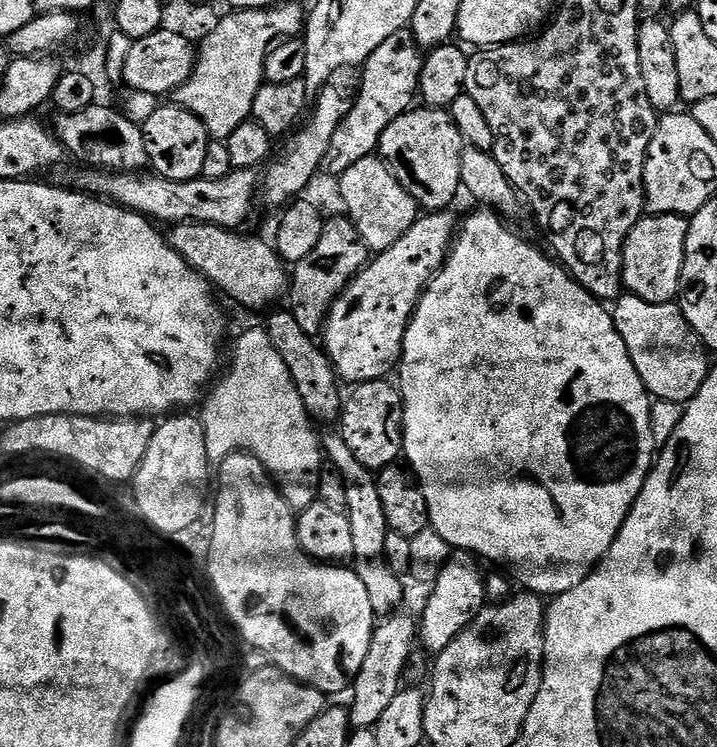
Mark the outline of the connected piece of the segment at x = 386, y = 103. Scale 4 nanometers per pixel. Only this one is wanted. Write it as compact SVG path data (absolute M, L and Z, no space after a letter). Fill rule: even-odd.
M408 28L398 30L398 34L390 34L390 38L386 38L386 42L382 42L374 54L370 54L370 58L362 65L364 77L358 80L354 106L330 138L330 148L326 150L322 165L325 173L340 177L343 172L350 170L350 166L354 166L354 162L362 162L362 158L373 155L379 149L386 126L413 107L412 96L414 100L423 65L422 49Z

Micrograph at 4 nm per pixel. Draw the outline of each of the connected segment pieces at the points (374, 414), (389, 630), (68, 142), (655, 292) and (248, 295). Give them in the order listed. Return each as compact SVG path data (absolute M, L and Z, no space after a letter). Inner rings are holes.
M387 379L371 380L365 384L355 385L352 393L343 397L338 417L338 435L344 439L346 446L358 457L362 466L379 470L397 463L404 450L404 400L400 397L400 389L395 383L388 384Z
M400 615L383 617L372 630L370 650L366 650L362 670L358 670L356 679L350 685L350 693L352 692L350 724L353 729L375 729L378 718L382 718L382 713L400 693L404 680L404 667L418 640L417 621L413 617L411 620L408 616Z
M97 102L86 110L56 112L54 131L69 157L77 156L81 165L106 172L139 172L149 167L144 129L128 116Z
M645 215L624 243L624 282L629 293L646 302L666 304L680 295L689 221L683 216Z
M186 222L185 224L173 224L171 225L170 231L172 233L167 233L166 239L168 245L180 255L182 259L193 268L194 271L199 272L201 276L204 277L205 280L208 281L209 284L212 285L213 289L219 290L220 288L222 291L225 292L226 295L229 296L230 299L233 300L236 304L241 304L244 308L264 308L267 309L269 306L267 304L272 304L275 302L276 299L283 297L285 295L286 289L289 287L290 284L290 272L289 269L286 267L284 260L281 259L281 256L277 252L276 248L273 247L271 243L268 244L264 240L259 240L256 236L248 236L243 240L242 237L239 235L241 234L239 231L236 230L229 230L226 228L219 228L218 226L214 226L213 224L199 224L198 222Z

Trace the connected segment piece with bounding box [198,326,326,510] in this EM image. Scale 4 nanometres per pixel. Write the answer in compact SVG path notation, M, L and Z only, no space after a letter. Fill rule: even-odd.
M267 327L248 328L237 338L236 345L232 348L232 357L229 360L227 357L226 367L219 376L207 389L204 409L199 409L198 412L206 434L206 454L209 461L219 462L232 452L248 452L262 462L290 507L299 510L313 504L318 499L320 467L326 463L322 440L318 432L316 436L317 425L308 415L298 394L298 386L294 386L294 378L290 378L290 370L286 370L286 362L282 362L278 350L274 350L274 342L270 342Z

